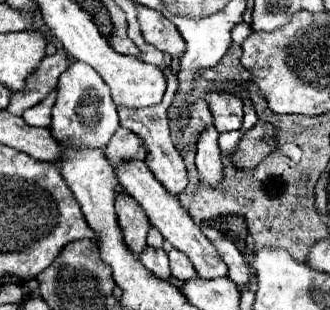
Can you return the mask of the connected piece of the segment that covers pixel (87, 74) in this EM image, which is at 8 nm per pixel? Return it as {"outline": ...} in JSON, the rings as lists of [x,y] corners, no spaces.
{"outline":[[[72,62],[70,68],[58,80],[58,100],[52,110],[52,136],[70,148],[98,148],[104,150],[118,130],[118,112],[110,98],[110,88],[98,76],[98,72],[84,64]]]}

